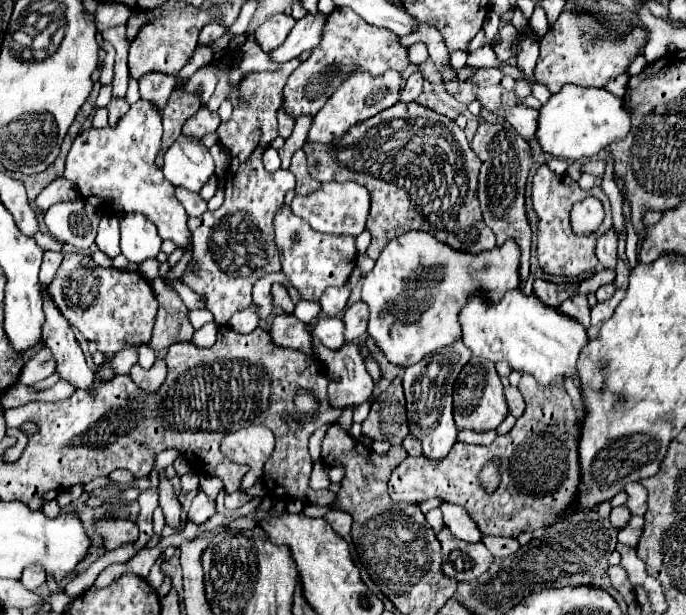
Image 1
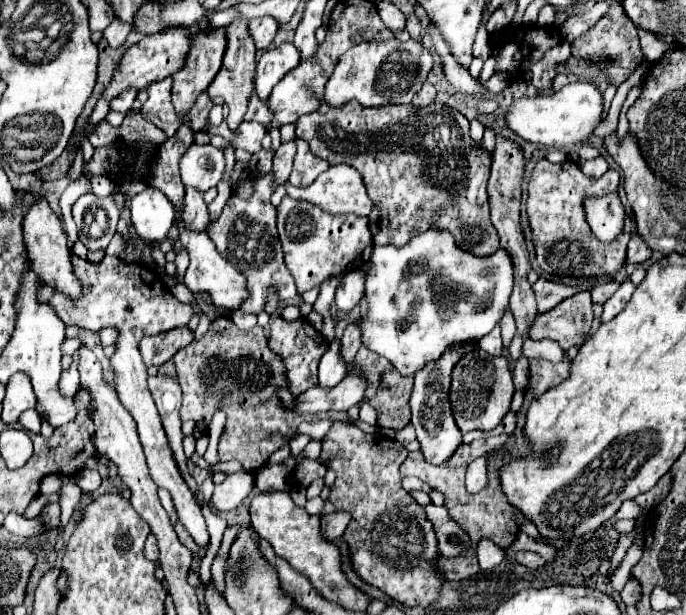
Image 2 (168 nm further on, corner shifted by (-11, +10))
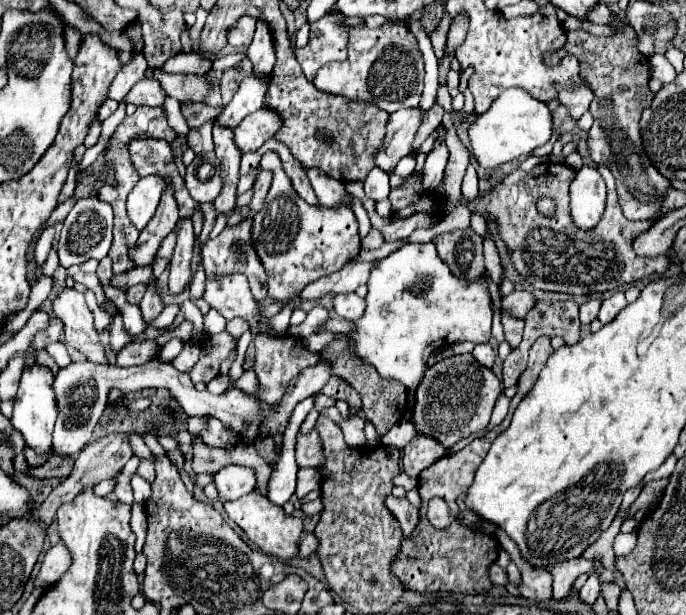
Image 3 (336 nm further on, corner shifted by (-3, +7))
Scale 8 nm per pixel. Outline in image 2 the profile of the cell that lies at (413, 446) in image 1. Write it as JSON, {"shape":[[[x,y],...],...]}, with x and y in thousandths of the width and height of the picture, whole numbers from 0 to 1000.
{"shape":[[[595,689],[589,699],[583,699],[580,706],[577,706],[577,715],[580,719],[586,719],[589,725],[592,725],[592,732],[612,732],[612,719],[606,715],[606,702],[603,702],[603,693],[601,689]]]}

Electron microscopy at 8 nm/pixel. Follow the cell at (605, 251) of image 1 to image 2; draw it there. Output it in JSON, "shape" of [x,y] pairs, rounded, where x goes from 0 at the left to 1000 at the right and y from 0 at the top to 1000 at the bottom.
{"shape":[[[886,315],[880,322],[857,322],[854,358],[875,393],[895,393],[910,377],[910,335],[901,315]]]}

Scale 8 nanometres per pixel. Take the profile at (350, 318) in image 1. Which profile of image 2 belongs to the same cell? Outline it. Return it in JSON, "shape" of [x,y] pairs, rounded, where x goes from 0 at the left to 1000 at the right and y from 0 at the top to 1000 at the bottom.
{"shape":[[[510,524],[499,543],[499,569],[501,569],[501,585],[513,589],[522,566],[528,563],[528,537],[522,524]]]}

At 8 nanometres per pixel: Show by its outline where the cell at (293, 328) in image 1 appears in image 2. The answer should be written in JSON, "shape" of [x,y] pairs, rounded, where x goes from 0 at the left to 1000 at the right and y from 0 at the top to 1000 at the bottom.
{"shape":[[[399,514],[394,524],[391,563],[397,566],[397,572],[414,582],[414,592],[420,595],[420,618],[423,618],[426,641],[440,641],[443,634],[464,624],[464,589],[472,569],[478,569],[478,553],[466,540],[461,540],[449,520],[434,517],[423,524],[423,520],[414,520],[411,514]]]}

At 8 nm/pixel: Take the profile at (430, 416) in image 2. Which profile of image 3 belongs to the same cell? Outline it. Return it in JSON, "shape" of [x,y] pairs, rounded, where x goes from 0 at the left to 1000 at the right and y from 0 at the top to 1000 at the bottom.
{"shape":[[[612,704],[589,727],[586,750],[589,750],[589,769],[601,779],[609,779],[609,772],[624,763],[638,743],[647,743],[650,730],[633,724],[630,711],[612,711]]]}

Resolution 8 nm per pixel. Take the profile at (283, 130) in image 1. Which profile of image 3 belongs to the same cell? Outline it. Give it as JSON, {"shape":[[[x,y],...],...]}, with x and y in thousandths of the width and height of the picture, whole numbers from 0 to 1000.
{"shape":[[[388,249],[379,262],[397,278],[397,301],[382,343],[367,359],[367,402],[391,447],[391,480],[399,489],[434,483],[437,473],[461,454],[496,441],[525,408],[522,359],[507,337],[458,337],[437,324],[423,288],[408,268],[402,249]]]}

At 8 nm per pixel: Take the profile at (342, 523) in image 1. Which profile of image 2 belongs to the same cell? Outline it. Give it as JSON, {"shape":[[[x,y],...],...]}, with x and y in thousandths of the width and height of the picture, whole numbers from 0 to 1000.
{"shape":[[[487,829],[481,836],[469,839],[469,865],[478,878],[493,878],[499,875],[504,855],[510,849],[510,836],[501,829]]]}

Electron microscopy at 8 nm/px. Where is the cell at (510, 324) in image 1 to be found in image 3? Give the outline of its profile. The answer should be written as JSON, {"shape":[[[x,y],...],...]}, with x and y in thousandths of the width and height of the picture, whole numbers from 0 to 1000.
{"shape":[[[711,558],[694,561],[691,571],[688,571],[688,577],[691,577],[691,584],[694,584],[700,593],[717,600],[717,593],[720,593],[720,567],[717,567]]]}

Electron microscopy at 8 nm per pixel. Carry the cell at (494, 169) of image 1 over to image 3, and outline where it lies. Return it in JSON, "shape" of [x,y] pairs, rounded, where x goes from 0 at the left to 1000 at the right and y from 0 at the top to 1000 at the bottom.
{"shape":[[[732,515],[732,528],[735,528],[735,548],[743,558],[746,567],[752,567],[761,554],[761,535],[764,535],[764,522],[752,522],[749,515]]]}

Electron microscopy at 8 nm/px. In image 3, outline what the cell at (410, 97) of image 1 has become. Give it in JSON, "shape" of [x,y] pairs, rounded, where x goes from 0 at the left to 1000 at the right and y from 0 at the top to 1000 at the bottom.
{"shape":[[[609,174],[583,177],[566,190],[563,220],[545,255],[545,265],[551,275],[563,281],[574,278],[580,262],[598,249],[598,239],[612,200],[615,200],[615,180]]]}

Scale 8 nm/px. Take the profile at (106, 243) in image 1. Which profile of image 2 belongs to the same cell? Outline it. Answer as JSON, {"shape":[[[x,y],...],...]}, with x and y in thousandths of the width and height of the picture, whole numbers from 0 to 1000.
{"shape":[[[169,377],[166,380],[166,387],[163,387],[163,393],[157,397],[157,403],[155,403],[155,413],[163,413],[163,416],[175,416],[175,410],[178,407],[184,407],[184,390],[178,387],[178,380],[175,377]]]}

